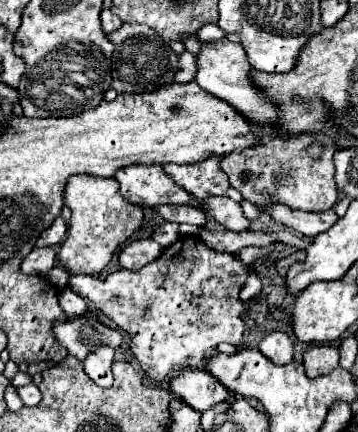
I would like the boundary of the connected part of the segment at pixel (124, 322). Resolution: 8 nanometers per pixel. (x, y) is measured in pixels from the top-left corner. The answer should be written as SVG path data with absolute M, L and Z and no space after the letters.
M180 237L176 243L164 249L160 259L142 267L140 271L118 269L106 279L72 275L66 287L76 295L92 301L96 309L100 309L124 333L128 333L132 339L130 349L146 375L154 381L164 381L172 371L204 365L206 359L216 353L216 347L222 341L232 341L232 345L242 343L244 321L240 315L244 313L244 303L238 299L238 291L252 271L254 267L240 263L232 253L212 253L212 249L204 247L198 237Z

